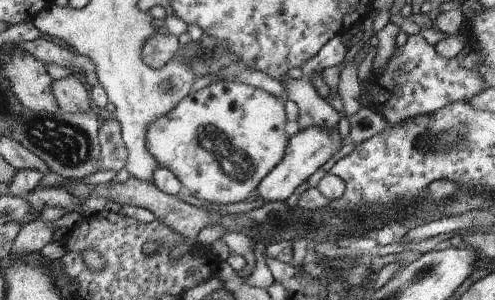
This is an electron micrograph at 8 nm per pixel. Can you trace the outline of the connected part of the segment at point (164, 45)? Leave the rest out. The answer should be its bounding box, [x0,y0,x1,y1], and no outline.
[139,30,181,69]

